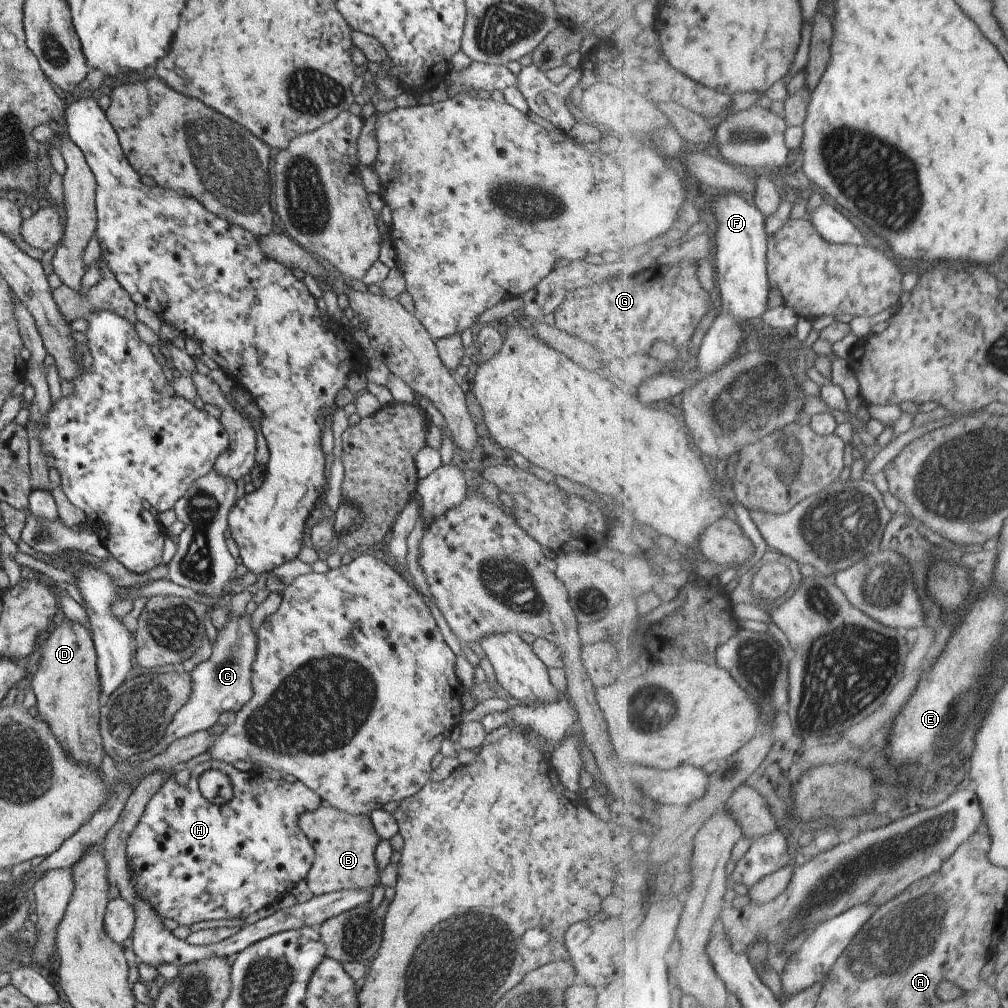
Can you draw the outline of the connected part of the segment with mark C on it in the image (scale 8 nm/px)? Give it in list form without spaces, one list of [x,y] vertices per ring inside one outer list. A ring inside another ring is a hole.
[[[229,611],[229,621],[226,626],[217,631],[217,640],[212,645],[212,653],[209,660],[195,666],[191,677],[191,692],[187,702],[180,706],[180,709],[171,717],[171,720],[164,726],[165,730],[161,739],[147,752],[139,754],[143,758],[151,759],[174,740],[187,736],[192,732],[207,730],[217,720],[221,712],[236,713],[248,700],[252,693],[250,672],[253,657],[256,649],[255,632],[249,628],[249,616],[244,614],[237,619]]]

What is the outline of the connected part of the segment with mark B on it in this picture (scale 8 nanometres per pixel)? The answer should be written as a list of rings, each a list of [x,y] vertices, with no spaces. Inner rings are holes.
[[[322,802],[314,811],[300,814],[298,827],[314,850],[311,868],[304,878],[306,890],[313,897],[340,890],[372,891],[380,872],[374,859],[380,838],[368,815],[352,815]]]

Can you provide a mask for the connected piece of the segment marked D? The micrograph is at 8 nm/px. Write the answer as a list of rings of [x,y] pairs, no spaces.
[[[62,615],[50,627],[31,688],[39,718],[56,737],[61,750],[75,763],[101,766],[104,751],[99,737],[100,682],[91,633]]]

